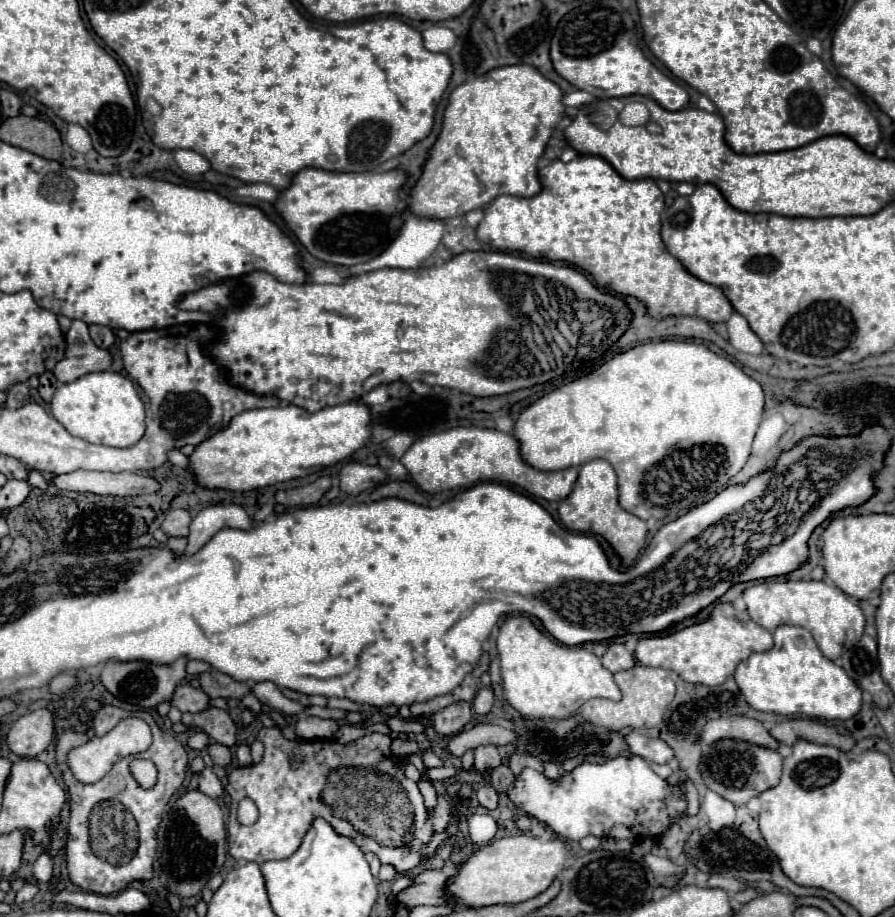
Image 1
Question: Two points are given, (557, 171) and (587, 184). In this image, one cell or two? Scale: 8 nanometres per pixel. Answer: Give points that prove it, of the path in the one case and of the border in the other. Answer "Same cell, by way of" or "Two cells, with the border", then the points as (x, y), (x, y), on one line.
Same cell, by way of (570, 182)

